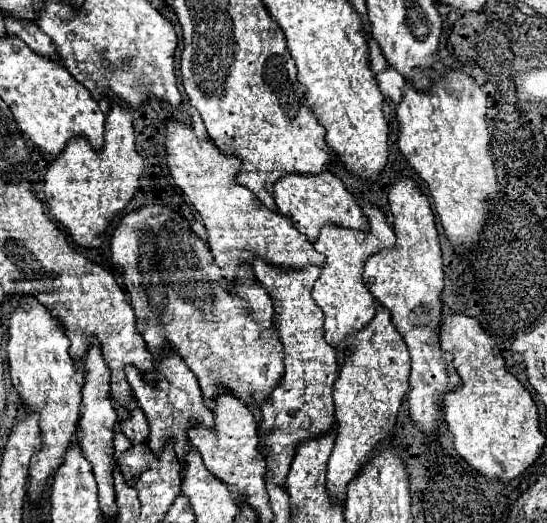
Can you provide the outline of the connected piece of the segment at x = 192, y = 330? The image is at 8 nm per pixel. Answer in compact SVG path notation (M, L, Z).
M147 203L121 217L119 225L111 233L111 253L115 267L123 277L123 285L131 295L137 327L147 343L147 349L157 357L161 355L163 343L173 347L199 379L205 403L209 407L213 407L213 397L219 385L229 387L245 403L249 403L249 399L255 399L261 405L263 399L269 397L285 369L281 357L283 347L271 323L271 299L247 263L239 267L237 277L231 281L231 287L225 289L221 269L213 263L209 245L193 233L189 221L183 215L157 203Z

